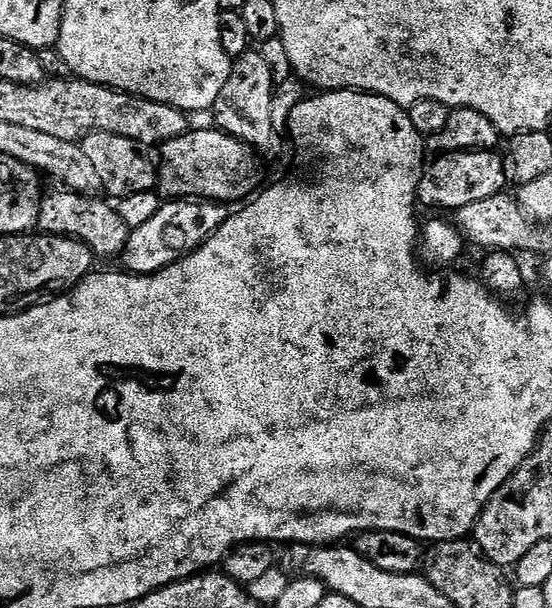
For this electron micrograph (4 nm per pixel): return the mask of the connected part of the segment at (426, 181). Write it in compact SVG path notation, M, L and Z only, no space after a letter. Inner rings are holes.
M449 152L435 157L437 160L427 165L420 176L418 200L428 208L450 208L457 210L474 202L482 202L486 198L494 198L505 191L508 179L504 173L503 155L491 152Z

